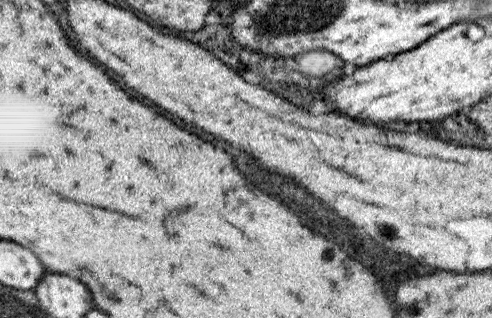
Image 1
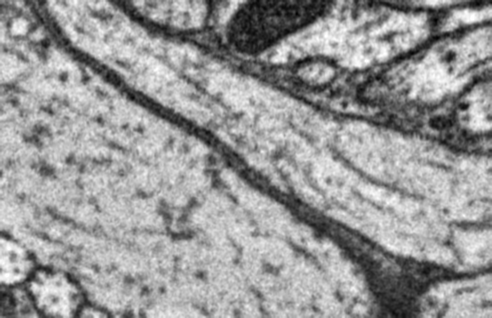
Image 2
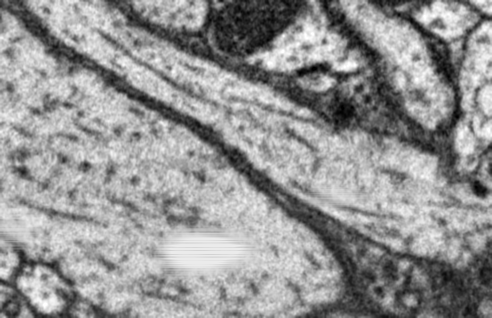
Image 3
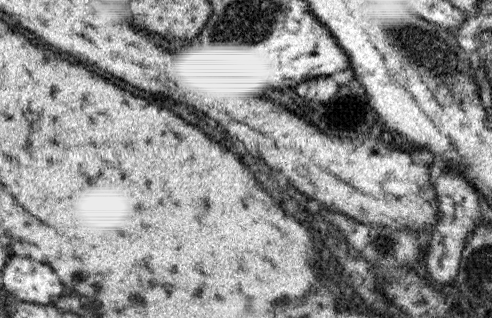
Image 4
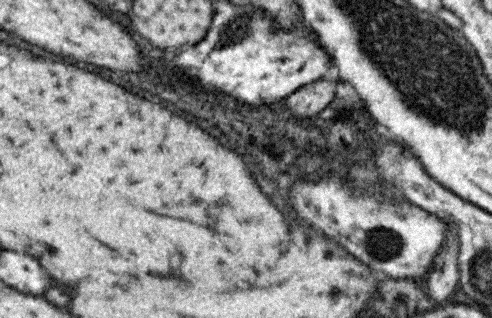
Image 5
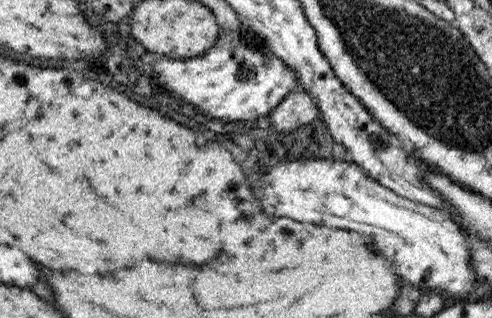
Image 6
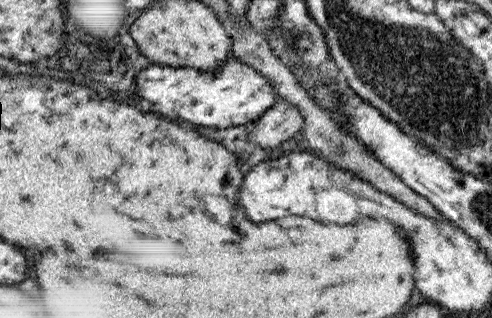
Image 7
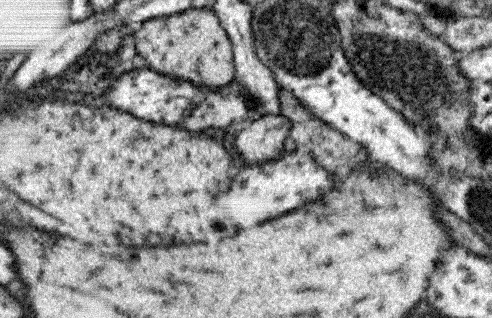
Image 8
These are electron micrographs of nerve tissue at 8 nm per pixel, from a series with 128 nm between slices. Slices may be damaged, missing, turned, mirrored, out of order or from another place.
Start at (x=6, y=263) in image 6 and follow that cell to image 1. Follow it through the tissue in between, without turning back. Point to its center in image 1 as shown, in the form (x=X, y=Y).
(x=64, y=299)

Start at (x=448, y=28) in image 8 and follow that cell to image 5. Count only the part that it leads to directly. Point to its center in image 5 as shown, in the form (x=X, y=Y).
(x=484, y=32)

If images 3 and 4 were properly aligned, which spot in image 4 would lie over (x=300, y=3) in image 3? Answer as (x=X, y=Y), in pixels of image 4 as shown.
(x=300, y=3)

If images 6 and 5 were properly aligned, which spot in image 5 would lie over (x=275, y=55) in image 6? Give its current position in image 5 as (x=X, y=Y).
(x=275, y=55)

